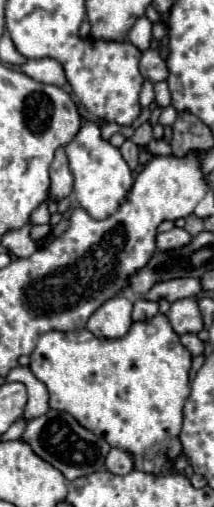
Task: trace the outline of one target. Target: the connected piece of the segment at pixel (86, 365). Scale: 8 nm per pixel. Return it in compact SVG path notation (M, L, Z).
M157 313L151 321L133 323L125 337L111 341L97 339L87 329L45 333L31 353L29 367L33 375L47 385L51 409L73 415L79 425L105 439L111 447L131 453L137 471L167 475L173 471L175 461L181 455L179 431L183 425L183 405L191 391L191 359L193 355L179 343L179 335L171 329L167 317Z

